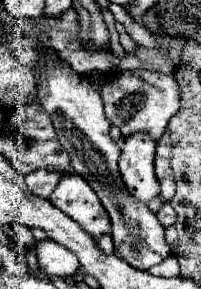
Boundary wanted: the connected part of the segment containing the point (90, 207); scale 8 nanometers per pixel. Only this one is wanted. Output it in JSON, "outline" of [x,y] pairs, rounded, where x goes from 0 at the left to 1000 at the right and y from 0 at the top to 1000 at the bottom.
{"outline":[[[323,606],[244,682],[244,702],[294,716],[333,751],[383,765],[473,834],[512,806],[552,806],[542,744],[493,702],[493,682],[393,606]]]}

